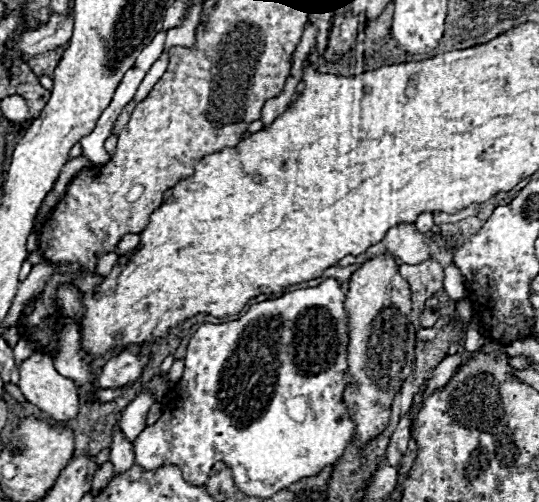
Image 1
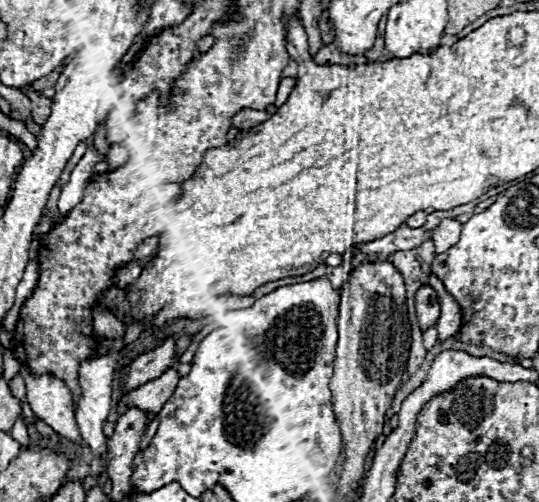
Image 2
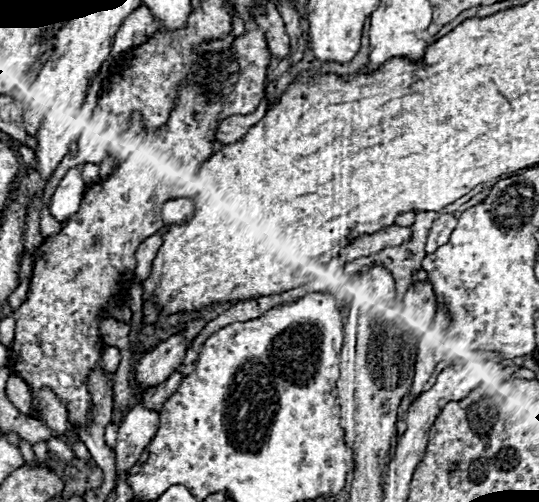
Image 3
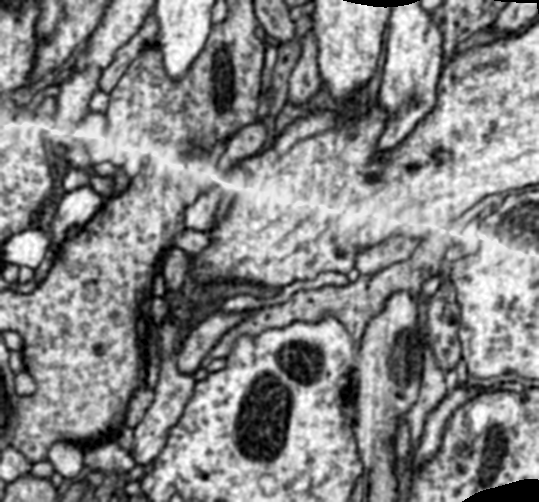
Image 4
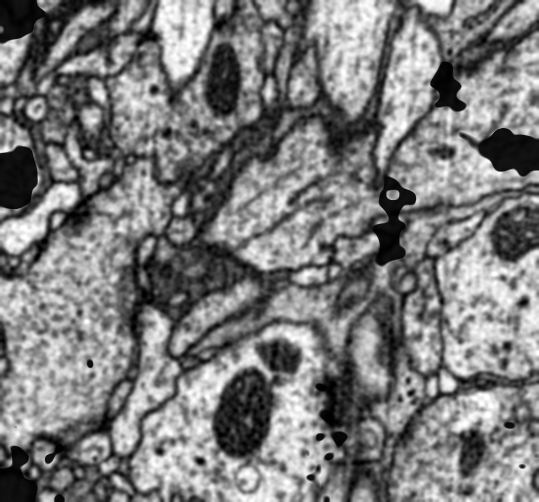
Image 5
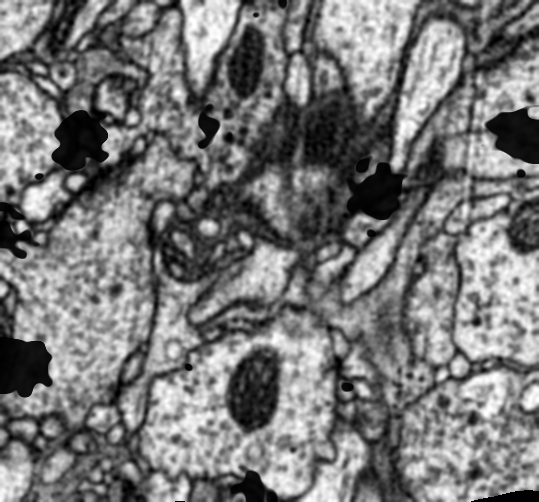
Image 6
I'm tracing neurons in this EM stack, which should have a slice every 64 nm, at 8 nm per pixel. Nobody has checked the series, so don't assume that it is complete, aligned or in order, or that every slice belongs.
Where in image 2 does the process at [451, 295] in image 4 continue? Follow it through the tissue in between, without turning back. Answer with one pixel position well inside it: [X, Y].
[427, 301]

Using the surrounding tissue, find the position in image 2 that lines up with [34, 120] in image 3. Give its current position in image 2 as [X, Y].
[43, 114]

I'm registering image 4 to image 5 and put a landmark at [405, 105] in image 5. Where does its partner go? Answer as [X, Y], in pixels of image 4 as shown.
[404, 106]

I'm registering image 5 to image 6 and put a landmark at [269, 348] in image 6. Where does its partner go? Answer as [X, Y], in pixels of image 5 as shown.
[256, 374]

